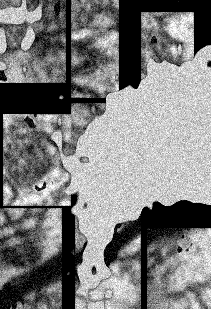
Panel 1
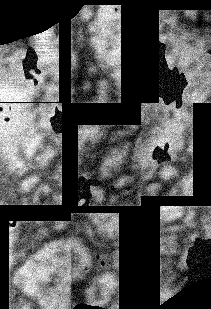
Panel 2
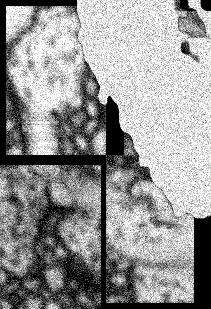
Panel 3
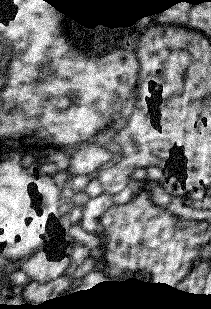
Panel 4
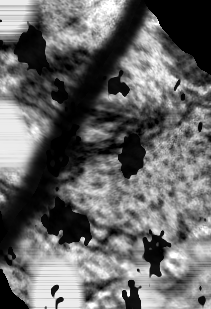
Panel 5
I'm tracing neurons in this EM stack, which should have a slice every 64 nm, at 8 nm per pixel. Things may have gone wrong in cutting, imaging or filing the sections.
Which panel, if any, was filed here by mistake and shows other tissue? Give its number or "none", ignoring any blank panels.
1

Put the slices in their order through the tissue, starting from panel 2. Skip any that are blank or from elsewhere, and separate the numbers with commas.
2, 5, 3, 4

